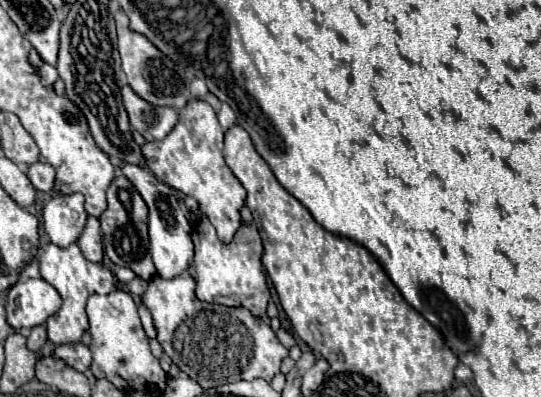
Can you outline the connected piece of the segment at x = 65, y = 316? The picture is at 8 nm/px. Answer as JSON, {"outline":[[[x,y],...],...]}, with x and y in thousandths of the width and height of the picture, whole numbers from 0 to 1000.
{"outline":[[[98,612],[72,647],[72,678],[76,678],[76,698],[87,713],[94,713],[116,753],[113,778],[87,804],[87,849],[91,849],[91,859],[102,864],[102,869],[146,864],[153,839],[165,829],[165,809],[161,809],[161,788],[157,788],[161,753],[172,738],[190,738],[190,733],[201,738],[209,728],[209,708],[213,708],[209,688],[201,678],[194,678],[190,668],[161,657],[142,617],[128,617],[120,627],[113,627]]]}

